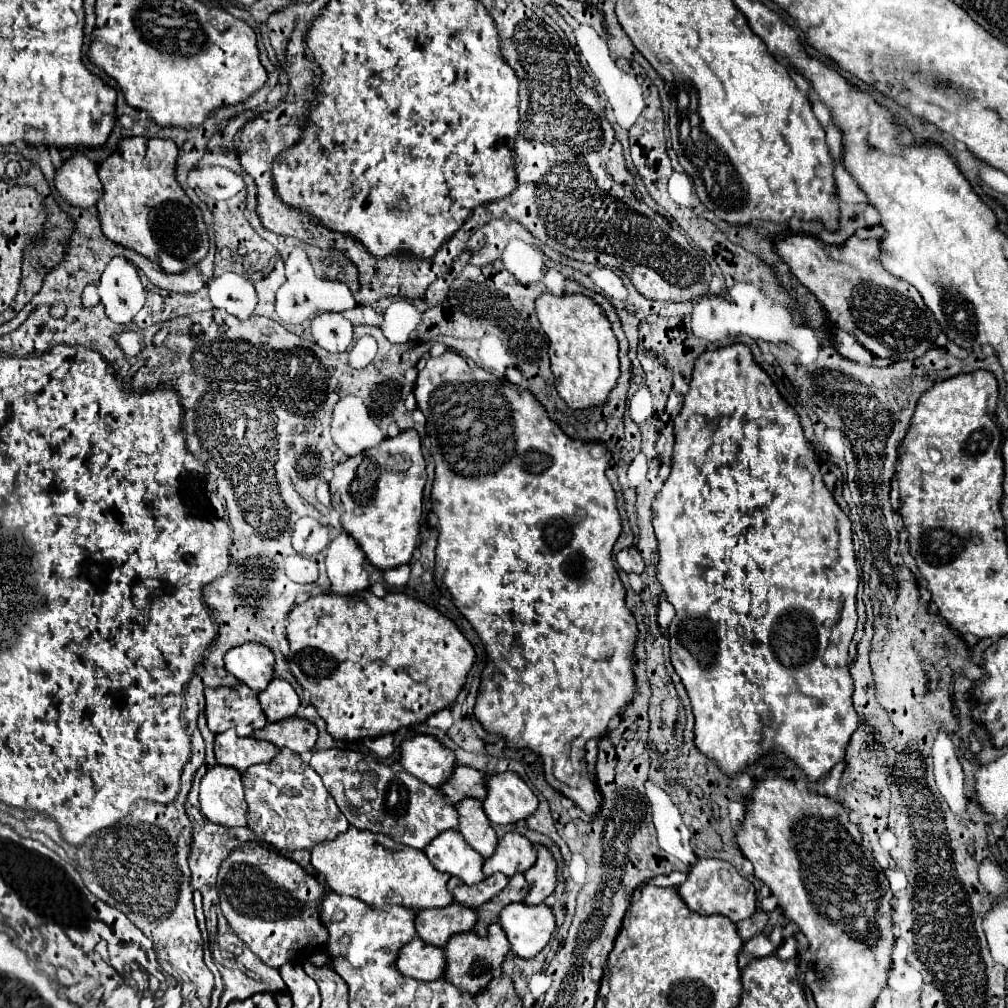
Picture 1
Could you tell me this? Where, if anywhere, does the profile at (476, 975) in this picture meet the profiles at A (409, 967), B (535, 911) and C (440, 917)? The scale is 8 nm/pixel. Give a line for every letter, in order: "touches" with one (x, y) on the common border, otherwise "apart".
A: touches (446, 962)
B: touches (506, 935)
C: touches (455, 934)

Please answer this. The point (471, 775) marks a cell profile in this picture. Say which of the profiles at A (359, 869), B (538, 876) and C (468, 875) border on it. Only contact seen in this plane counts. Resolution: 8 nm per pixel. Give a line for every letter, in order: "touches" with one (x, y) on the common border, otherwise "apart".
A: apart
B: apart
C: apart

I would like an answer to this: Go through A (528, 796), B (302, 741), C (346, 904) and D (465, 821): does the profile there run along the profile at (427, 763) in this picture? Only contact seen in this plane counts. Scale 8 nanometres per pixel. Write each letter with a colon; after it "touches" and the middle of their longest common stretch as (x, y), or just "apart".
A: apart
B: apart
C: apart
D: apart

